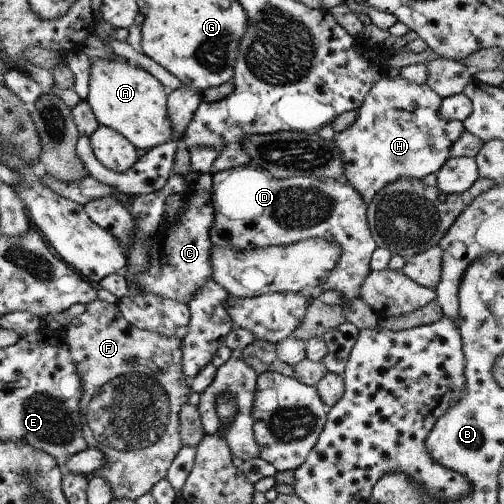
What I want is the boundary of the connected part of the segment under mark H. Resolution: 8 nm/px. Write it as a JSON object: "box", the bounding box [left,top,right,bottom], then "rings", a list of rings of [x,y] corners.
{"box":[333,76,465,204],"rings":[[[398,76],[384,78],[368,91],[363,105],[357,110],[356,120],[346,130],[333,136],[334,144],[340,149],[343,162],[342,178],[360,194],[363,202],[370,204],[383,186],[401,178],[412,177],[423,180],[425,176],[436,174],[451,157],[452,145],[462,136],[465,126],[459,120],[446,119],[442,115],[442,99],[426,83],[419,85]]]}

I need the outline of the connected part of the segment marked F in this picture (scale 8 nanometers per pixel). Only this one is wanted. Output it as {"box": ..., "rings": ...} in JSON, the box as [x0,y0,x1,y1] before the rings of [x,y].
{"box":[66,299,191,501],"rings":[[[96,299],[86,305],[86,311],[82,315],[74,317],[66,330],[66,342],[68,343],[70,354],[73,362],[76,363],[80,380],[82,381],[80,407],[80,420],[84,438],[87,445],[94,448],[99,448],[105,454],[105,466],[96,472],[96,475],[102,477],[107,483],[111,484],[114,499],[132,499],[135,501],[143,494],[150,493],[152,487],[167,476],[168,468],[172,464],[174,457],[183,447],[183,442],[179,433],[179,412],[181,408],[188,402],[191,388],[190,383],[185,380],[182,374],[181,360],[183,357],[182,344],[176,337],[167,337],[152,331],[143,331],[135,326],[132,326],[122,316],[120,309],[114,303],[107,303]]]}

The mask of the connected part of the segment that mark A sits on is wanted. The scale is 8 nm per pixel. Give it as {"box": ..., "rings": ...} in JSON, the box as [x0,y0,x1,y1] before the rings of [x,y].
{"box":[85,57,171,153],"rings":[[[118,57],[89,61],[89,92],[85,100],[100,125],[117,130],[141,153],[171,140],[164,85],[146,69]]]}

